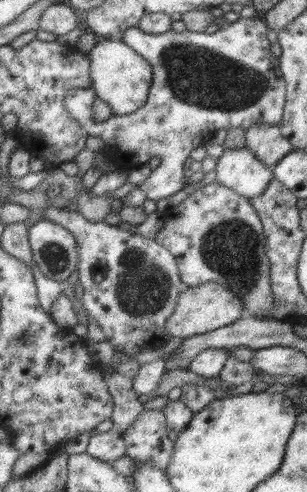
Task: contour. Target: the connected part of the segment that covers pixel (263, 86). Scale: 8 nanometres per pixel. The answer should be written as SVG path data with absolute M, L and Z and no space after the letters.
M239 17L210 34L205 34L204 30L187 29L181 32L169 29L161 34L149 34L132 26L123 31L120 41L142 56L152 68L150 91L143 106L131 114L111 115L105 122L94 124L88 119L90 94L86 89L68 90L63 106L85 134L97 136L103 142L103 151L112 167L136 170L151 158L159 158L159 166L137 187L149 200L156 202L167 198L186 184L183 172L185 159L189 157L191 150L210 142L215 131L231 128L241 128L245 131L255 122L265 122L273 126L281 122L285 104L285 81L280 71L280 59L271 54L269 41L265 37L268 30L270 28L267 25L254 17Z

